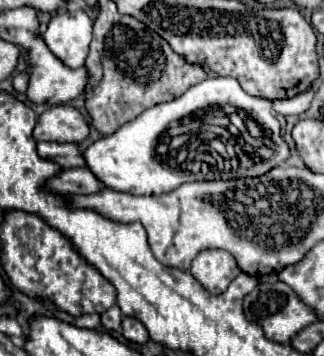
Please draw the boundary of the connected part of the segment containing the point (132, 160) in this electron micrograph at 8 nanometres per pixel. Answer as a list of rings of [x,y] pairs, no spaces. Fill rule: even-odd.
[[[210,77],[210,79],[194,85],[192,89],[188,89],[180,99],[154,105],[148,111],[144,111],[142,115],[138,115],[136,119],[124,123],[112,135],[106,135],[106,137],[94,141],[90,147],[86,147],[82,151],[86,167],[96,175],[98,181],[104,183],[104,187],[114,189],[114,191],[132,193],[132,195],[160,195],[160,193],[168,193],[188,181],[220,179],[220,171],[210,171],[206,175],[200,171],[198,147],[196,147],[196,143],[192,143],[192,137],[188,137],[188,139],[184,139],[184,143],[180,143],[180,135],[200,135],[200,129],[206,127],[202,123],[206,123],[206,115],[210,115],[210,113],[204,113],[204,109],[212,109],[214,105],[218,105],[218,107],[232,105],[236,109],[246,111],[270,135],[272,147],[274,147],[274,155],[270,159],[260,161],[256,165],[248,165],[246,173],[240,167],[232,169],[230,177],[260,177],[270,167],[288,159],[288,145],[280,137],[280,123],[272,115],[272,103],[268,99],[248,95],[240,87],[240,83],[232,77]]]

